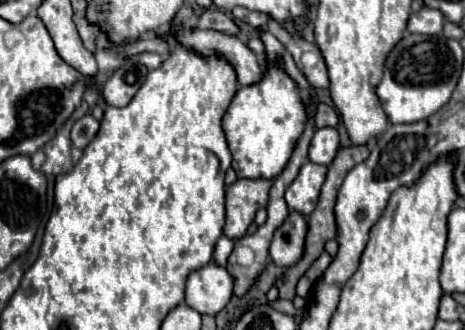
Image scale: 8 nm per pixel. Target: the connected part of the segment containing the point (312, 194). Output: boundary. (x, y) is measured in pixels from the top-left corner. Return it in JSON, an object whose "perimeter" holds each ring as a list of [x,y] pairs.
{"perimeter":[[[304,163],[298,177],[292,181],[292,185],[286,189],[286,203],[294,211],[302,215],[310,215],[316,207],[320,187],[326,179],[328,167],[326,165],[316,165],[316,163]]]}

